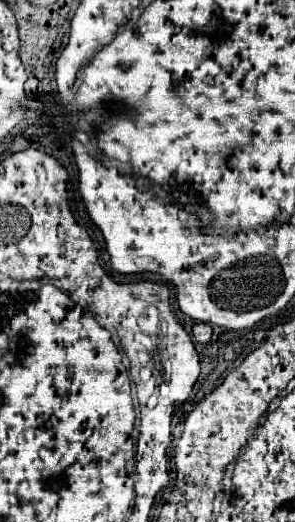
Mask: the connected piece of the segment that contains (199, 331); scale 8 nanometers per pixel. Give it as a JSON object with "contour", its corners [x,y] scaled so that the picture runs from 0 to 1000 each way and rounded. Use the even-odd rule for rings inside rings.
{"contour":[[[668,619],[654,626],[654,646],[675,653],[675,657],[708,657],[715,653],[715,638],[722,638],[722,626],[715,623],[695,623],[695,619]]]}

